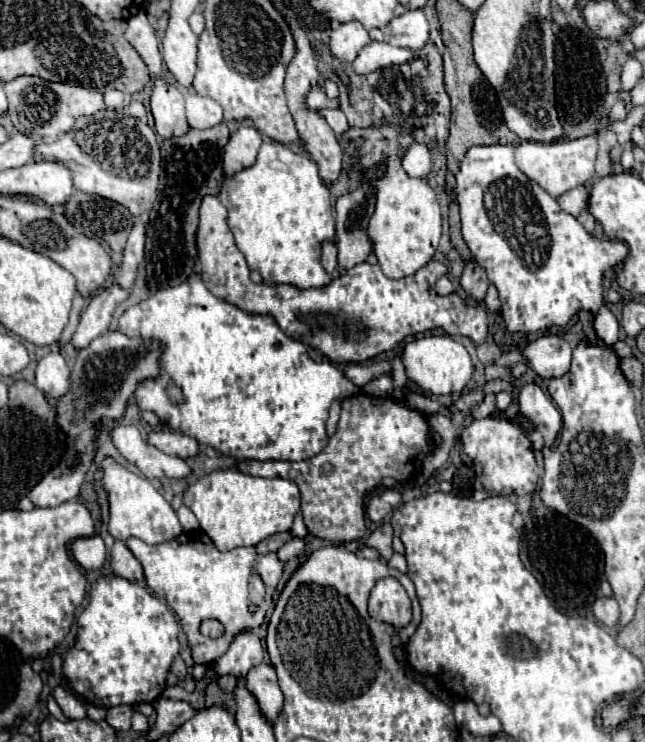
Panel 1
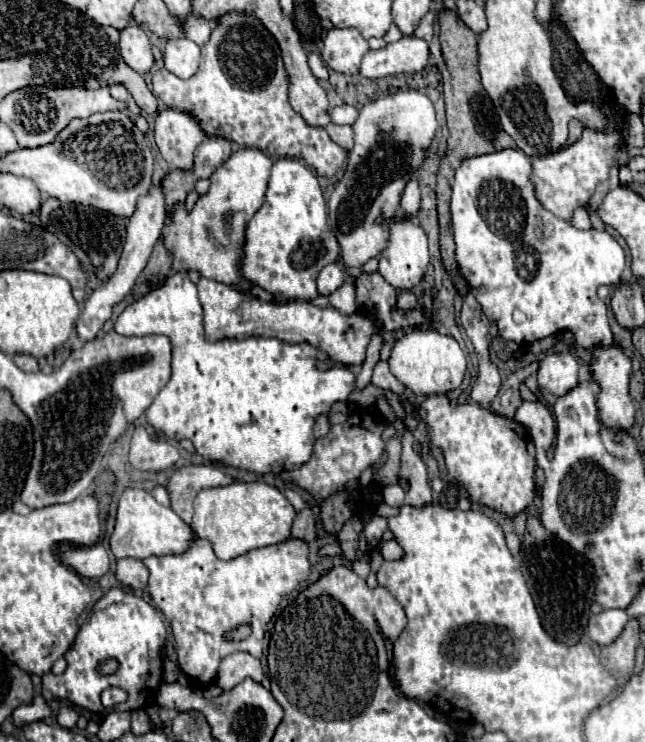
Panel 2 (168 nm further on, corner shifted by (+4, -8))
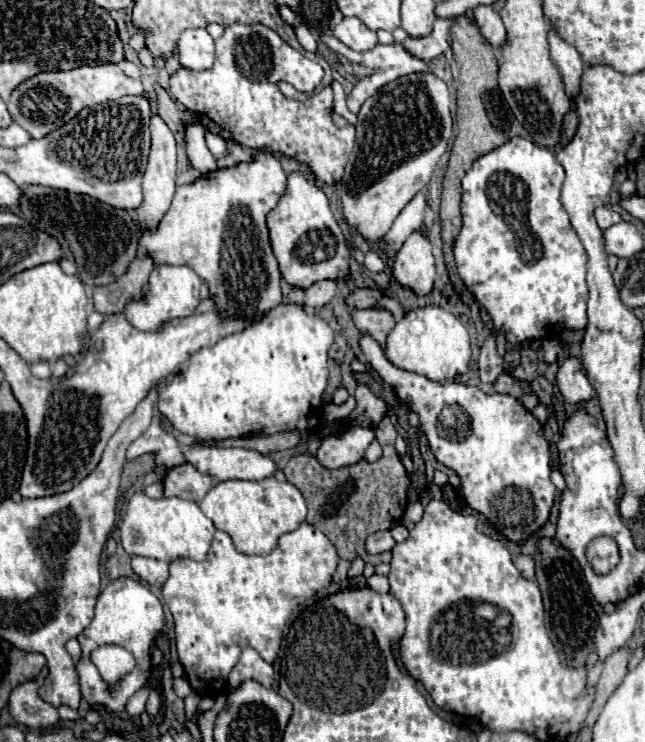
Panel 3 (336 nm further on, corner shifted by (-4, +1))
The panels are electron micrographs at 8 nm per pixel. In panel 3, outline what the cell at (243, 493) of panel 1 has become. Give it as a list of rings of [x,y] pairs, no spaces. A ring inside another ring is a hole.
[[[276,477],[262,481],[220,481],[200,501],[200,509],[216,529],[228,533],[234,547],[246,555],[272,553],[278,547],[278,539],[284,533],[294,531],[306,519],[306,503],[302,493],[288,481],[276,481]]]

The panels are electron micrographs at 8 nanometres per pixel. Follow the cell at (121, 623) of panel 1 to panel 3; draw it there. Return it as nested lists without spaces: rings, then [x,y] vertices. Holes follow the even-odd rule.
[[[122,577],[118,581],[112,581],[98,597],[96,613],[92,617],[92,623],[78,635],[82,657],[76,663],[76,667],[78,667],[78,675],[80,675],[82,697],[90,705],[102,705],[102,707],[106,707],[110,711],[116,711],[116,713],[124,711],[128,699],[150,677],[150,667],[152,667],[150,665],[150,645],[152,645],[156,633],[160,633],[162,627],[164,627],[164,611],[162,611],[162,603],[158,601],[158,597],[154,593],[150,593],[140,581],[134,581],[130,577]],[[100,645],[120,645],[120,647],[128,649],[136,657],[136,669],[132,671],[132,675],[128,675],[118,685],[116,693],[106,691],[106,683],[100,679],[98,669],[90,661],[90,653]]]

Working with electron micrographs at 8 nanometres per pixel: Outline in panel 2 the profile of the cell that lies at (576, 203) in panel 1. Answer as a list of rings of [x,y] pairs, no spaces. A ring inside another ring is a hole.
[[[576,208],[574,214],[572,214],[572,224],[576,228],[582,228],[582,230],[588,230],[590,228],[590,218],[588,218],[588,212],[586,208]]]

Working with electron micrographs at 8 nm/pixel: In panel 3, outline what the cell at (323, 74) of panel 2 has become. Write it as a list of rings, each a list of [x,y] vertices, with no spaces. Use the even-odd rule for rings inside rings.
[[[304,25],[294,27],[294,33],[296,33],[296,39],[300,41],[300,45],[302,45],[306,51],[316,51],[316,39],[314,39],[314,35],[312,35]]]

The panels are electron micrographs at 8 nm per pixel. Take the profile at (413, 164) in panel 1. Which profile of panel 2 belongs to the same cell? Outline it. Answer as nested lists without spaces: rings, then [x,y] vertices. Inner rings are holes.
[[[410,178],[404,192],[402,192],[402,200],[400,200],[400,208],[404,210],[404,214],[412,214],[416,216],[418,208],[420,208],[420,186],[416,178]]]

